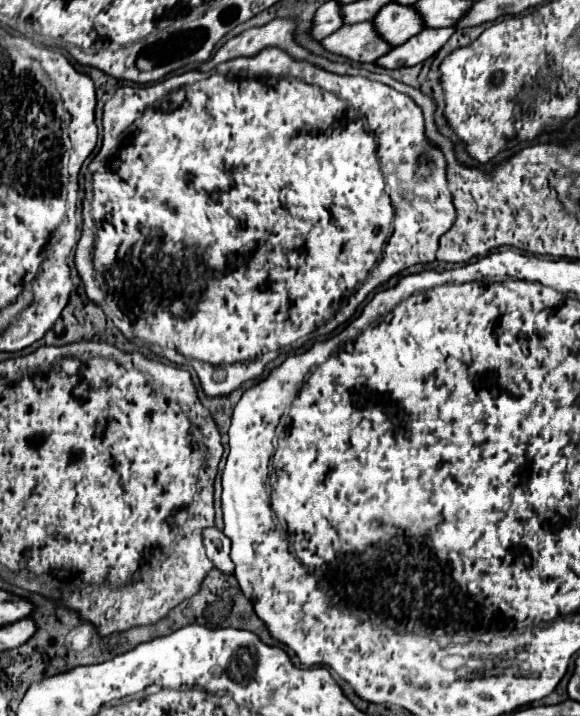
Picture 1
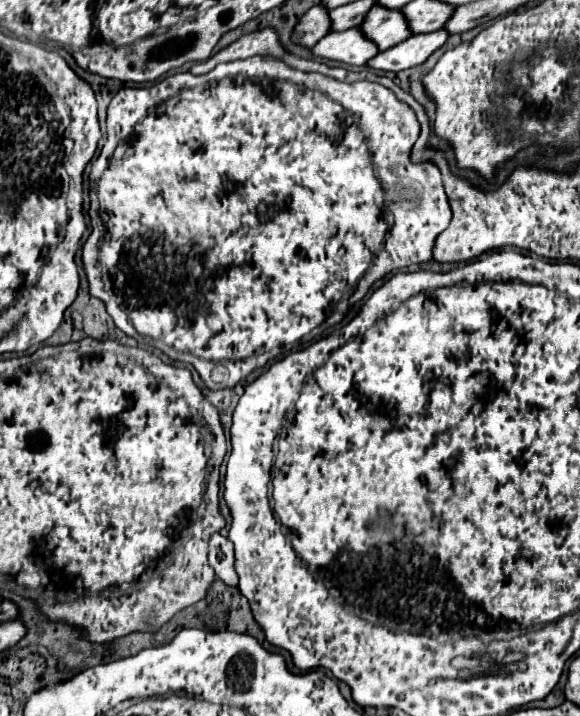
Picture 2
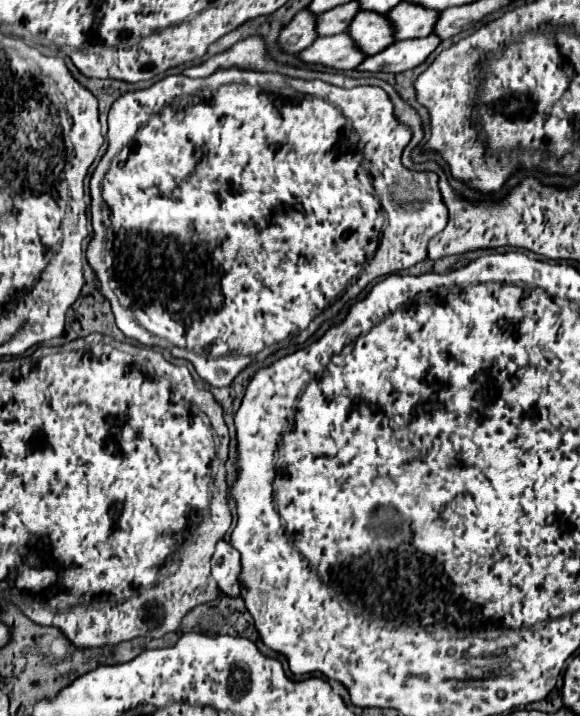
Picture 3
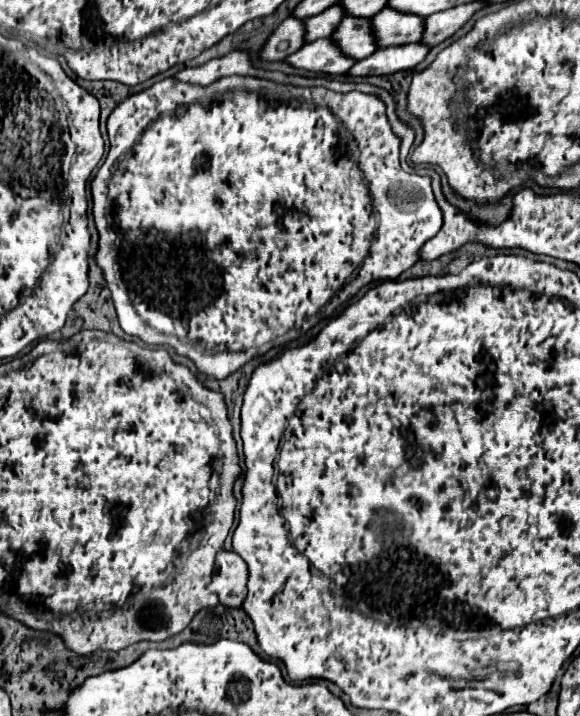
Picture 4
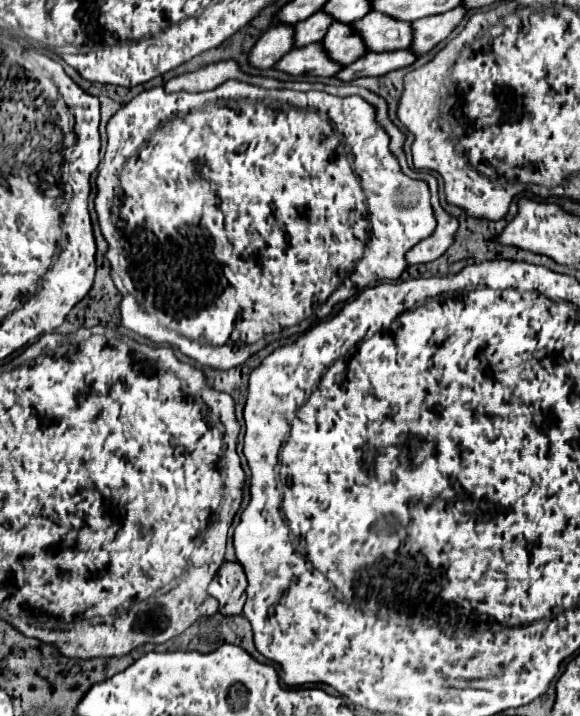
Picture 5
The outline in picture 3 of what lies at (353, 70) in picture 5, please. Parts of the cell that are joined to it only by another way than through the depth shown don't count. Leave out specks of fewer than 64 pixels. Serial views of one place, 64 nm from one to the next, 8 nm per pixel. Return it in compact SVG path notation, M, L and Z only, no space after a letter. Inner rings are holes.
M430 34L420 40L394 42L394 44L390 44L390 48L384 48L380 54L368 56L364 60L364 64L360 64L358 70L398 74L398 72L416 68L430 56L430 52L436 50L436 46L440 42L442 42L440 36L436 36L436 34Z

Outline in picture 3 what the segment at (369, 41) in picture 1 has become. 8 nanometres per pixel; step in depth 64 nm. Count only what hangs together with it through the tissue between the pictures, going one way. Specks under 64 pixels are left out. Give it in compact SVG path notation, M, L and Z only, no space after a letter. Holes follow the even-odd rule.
M342 32L336 36L316 38L312 46L300 52L300 58L306 64L324 64L336 70L350 70L360 66L366 54L356 46L348 32Z

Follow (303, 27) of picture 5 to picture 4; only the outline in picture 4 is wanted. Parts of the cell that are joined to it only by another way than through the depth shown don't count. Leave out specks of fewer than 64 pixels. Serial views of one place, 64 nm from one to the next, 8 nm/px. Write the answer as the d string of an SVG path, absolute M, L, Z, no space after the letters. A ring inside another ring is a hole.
M340 4L306 18L306 42L314 42L318 38L330 38L332 32L336 32L336 24L340 24L340 20L346 18L344 8L340 8Z

